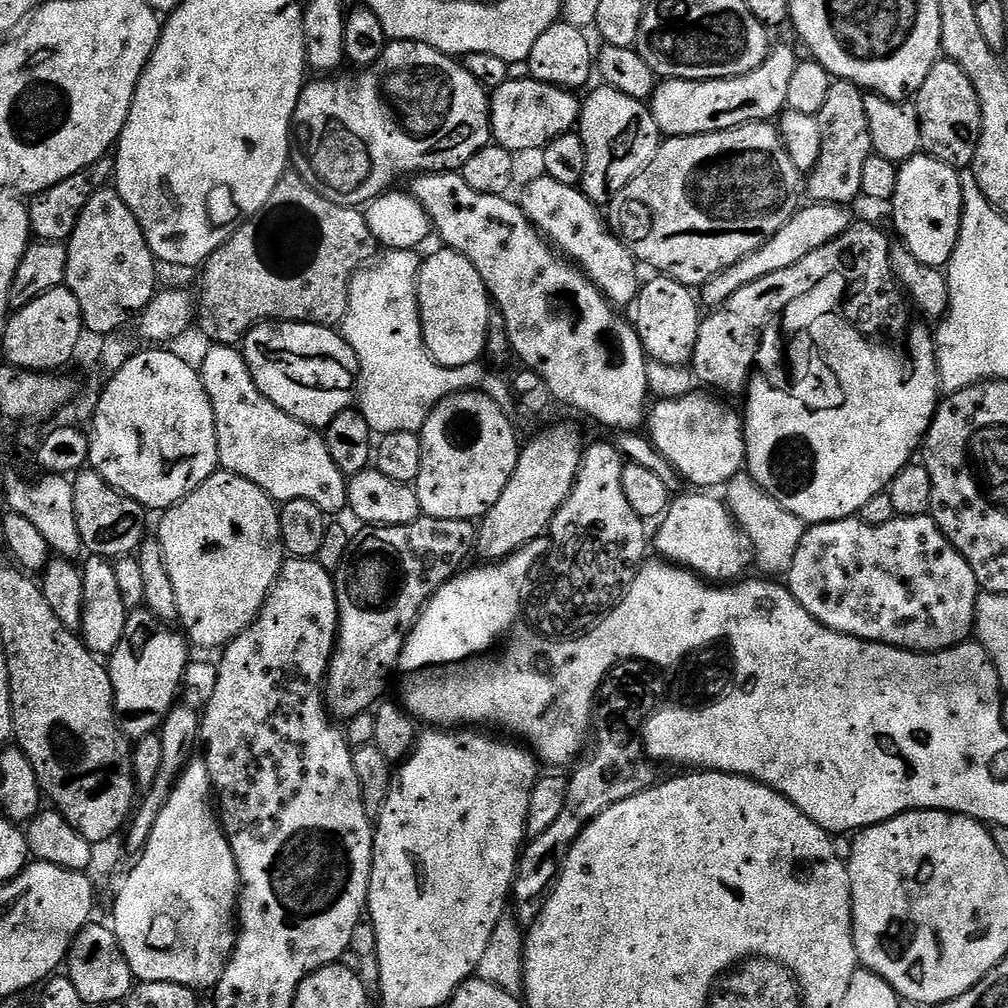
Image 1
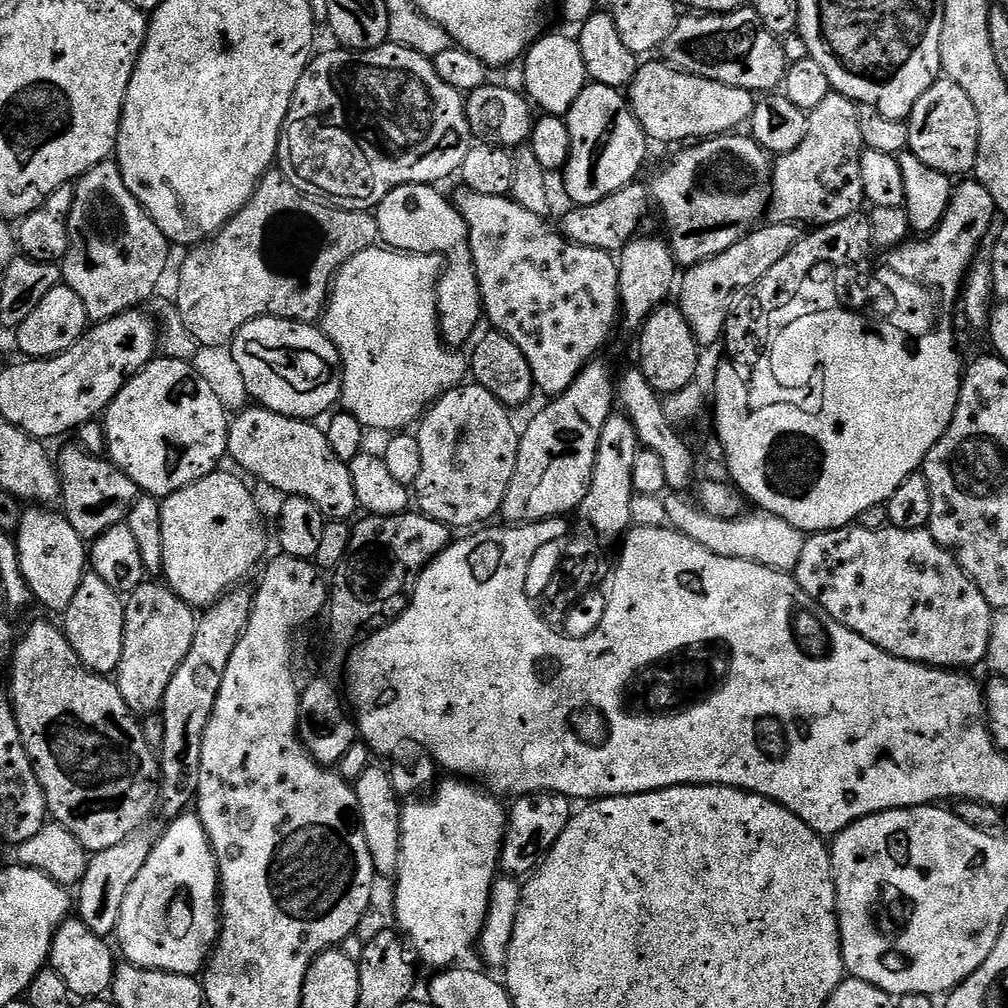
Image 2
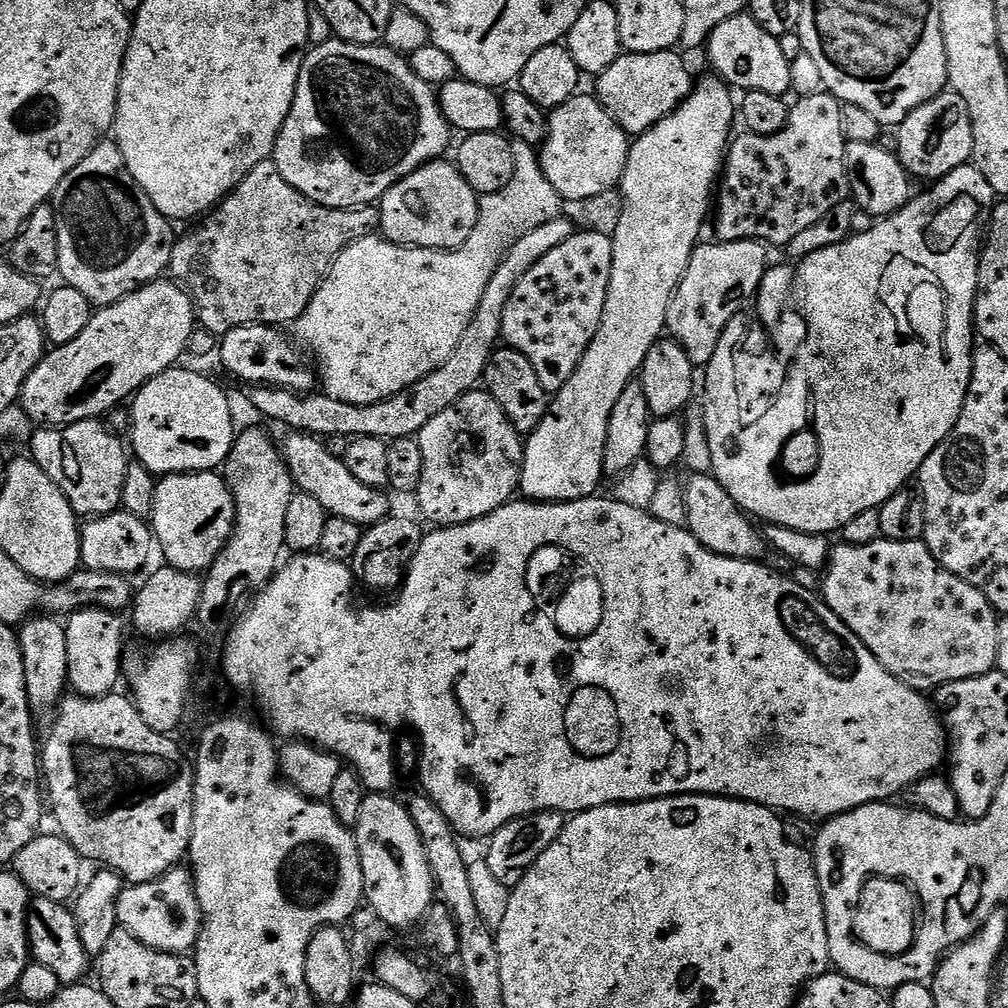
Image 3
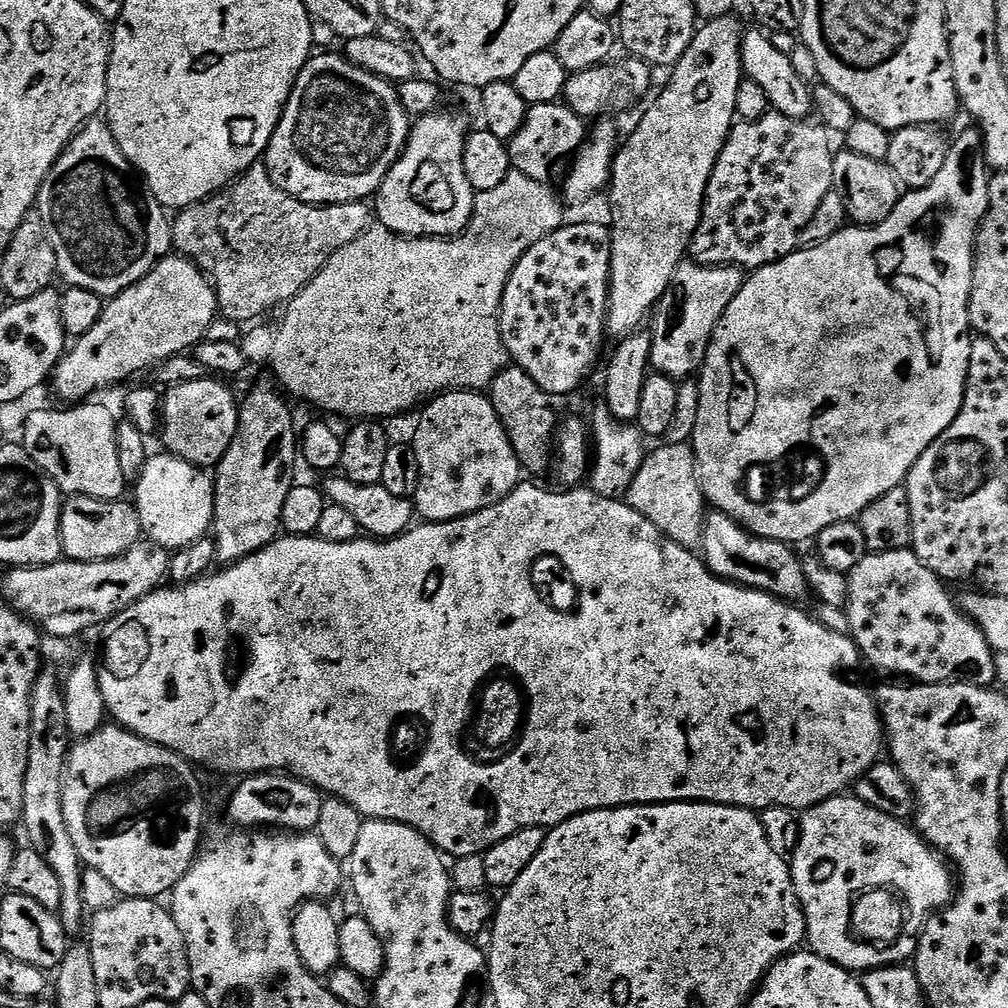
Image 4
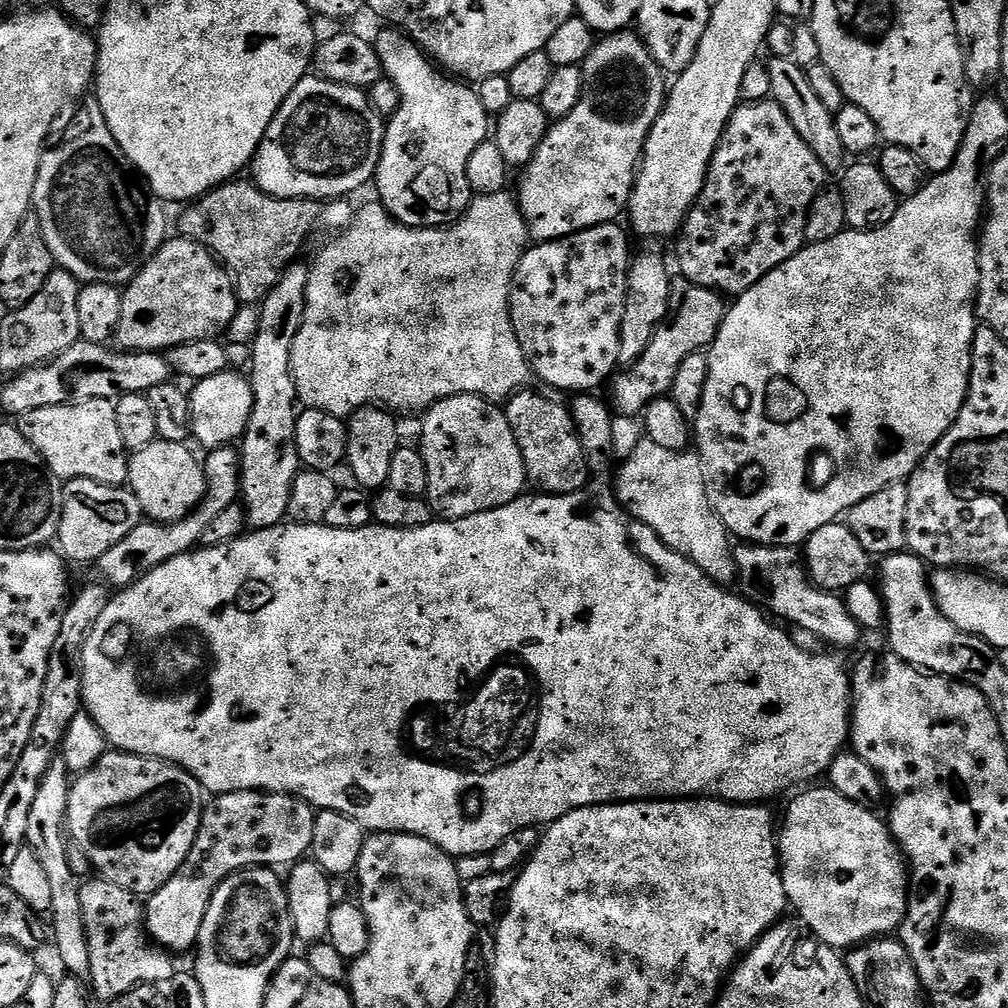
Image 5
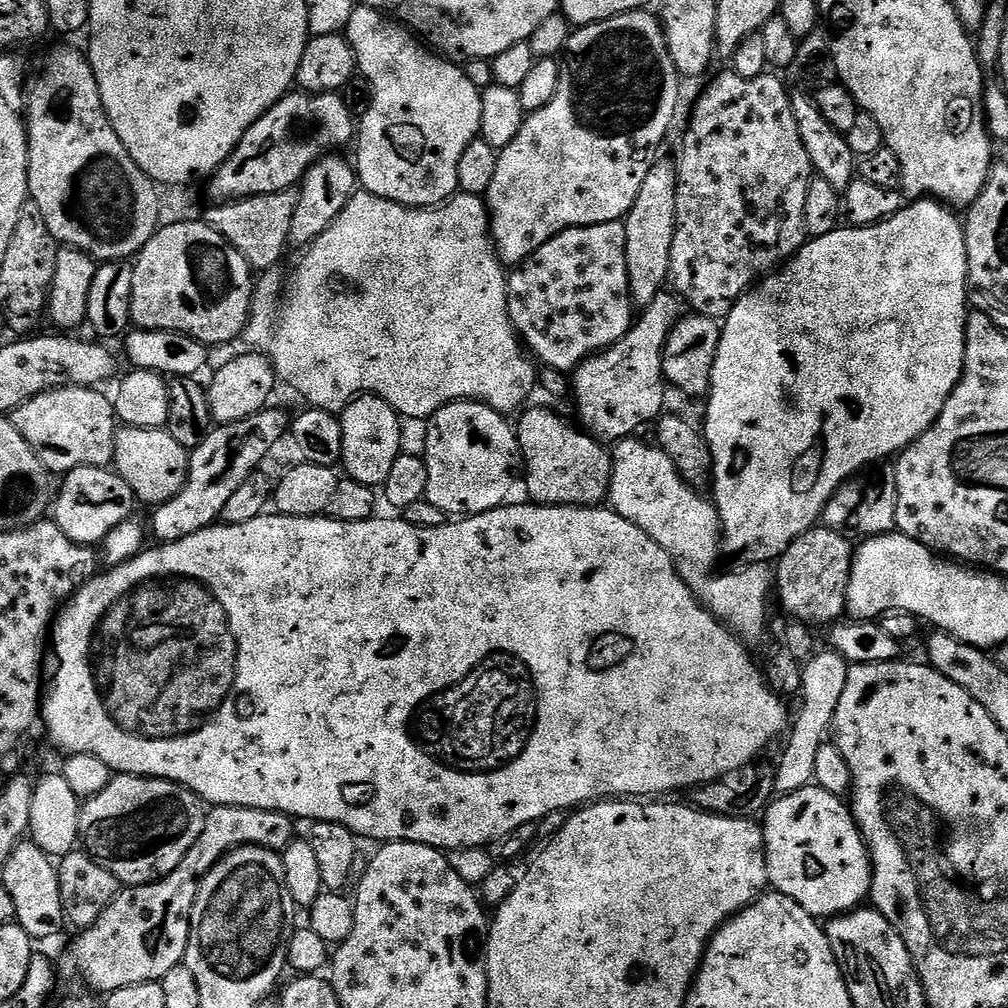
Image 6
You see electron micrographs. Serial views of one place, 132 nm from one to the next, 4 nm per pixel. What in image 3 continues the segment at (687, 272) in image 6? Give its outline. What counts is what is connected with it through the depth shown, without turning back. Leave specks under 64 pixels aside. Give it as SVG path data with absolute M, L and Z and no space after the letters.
M825 90L813 96L801 96L795 102L797 104L793 103L788 109L786 126L782 126L782 130L778 130L778 134L763 136L762 134L745 131L743 133L744 136L738 137L739 135L737 135L729 143L726 159L722 164L722 179L718 184L718 195L714 200L714 220L716 216L715 239L719 243L725 244L726 242L758 240L765 246L773 246L772 244L787 246L797 234L802 234L802 230L807 230L810 226L814 226L814 222L818 222L818 218L823 218L825 214L830 214L830 210L834 210L834 206L843 204L849 199L848 175L846 174L846 162L844 161L844 145L846 141L842 134L842 110L840 109L840 101L831 92Z

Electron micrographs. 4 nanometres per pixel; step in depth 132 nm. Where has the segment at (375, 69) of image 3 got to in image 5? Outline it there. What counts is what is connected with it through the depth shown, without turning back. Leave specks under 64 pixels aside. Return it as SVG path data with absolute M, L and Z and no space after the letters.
M309 74L294 86L270 122L250 165L251 179L266 194L283 200L327 202L351 197L351 192L358 191L363 184L373 183L384 145L385 127L385 117L372 104L365 89L335 84L319 74Z

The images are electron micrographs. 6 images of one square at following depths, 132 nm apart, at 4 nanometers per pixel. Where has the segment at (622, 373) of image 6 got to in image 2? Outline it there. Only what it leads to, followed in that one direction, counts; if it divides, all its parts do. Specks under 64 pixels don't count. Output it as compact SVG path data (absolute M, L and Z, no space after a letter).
M769 223L767 227L757 227L738 242L734 242L730 250L722 250L722 254L694 265L679 277L678 307L697 344L707 346L721 343L726 322L738 301L764 277L766 270L770 270L775 264L782 262L786 254L790 254L802 235L801 229L794 224Z

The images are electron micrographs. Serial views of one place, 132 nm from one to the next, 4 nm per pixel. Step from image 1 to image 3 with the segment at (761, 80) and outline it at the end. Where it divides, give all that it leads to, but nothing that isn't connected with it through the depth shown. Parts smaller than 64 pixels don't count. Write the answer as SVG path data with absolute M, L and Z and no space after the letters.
M679 51L642 54L622 54L617 60L595 77L594 95L604 109L620 123L629 137L641 136L662 118L669 116L692 92L694 76L688 73Z

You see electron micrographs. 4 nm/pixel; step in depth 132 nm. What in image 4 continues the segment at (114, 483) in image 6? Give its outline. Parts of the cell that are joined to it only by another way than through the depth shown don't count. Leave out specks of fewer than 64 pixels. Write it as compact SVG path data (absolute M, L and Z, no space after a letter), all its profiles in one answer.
M68 496L60 519L63 555L69 560L109 560L121 556L141 539L140 516L123 499L99 500L89 496Z

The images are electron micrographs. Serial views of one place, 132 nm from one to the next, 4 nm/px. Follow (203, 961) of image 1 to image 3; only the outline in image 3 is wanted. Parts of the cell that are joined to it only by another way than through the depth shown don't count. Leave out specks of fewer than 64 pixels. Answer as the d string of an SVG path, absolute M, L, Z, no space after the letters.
M184 866L171 868L166 875L148 884L125 887L118 897L119 927L134 934L138 942L159 952L191 953L200 937L201 923L196 885L191 871Z

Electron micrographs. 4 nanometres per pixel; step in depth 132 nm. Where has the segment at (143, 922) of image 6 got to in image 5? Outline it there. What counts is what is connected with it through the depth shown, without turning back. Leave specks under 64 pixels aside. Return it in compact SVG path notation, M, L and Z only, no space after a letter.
M222 792L213 795L205 803L200 829L186 862L182 862L179 870L157 892L147 897L146 927L149 937L169 953L191 953L196 946L198 930L202 930L202 918L206 918L206 906L210 906L210 898L214 898L214 890L218 890L220 883L244 868L275 869L276 864L291 866L305 859L311 853L314 842L316 813L317 809L311 804L285 792Z

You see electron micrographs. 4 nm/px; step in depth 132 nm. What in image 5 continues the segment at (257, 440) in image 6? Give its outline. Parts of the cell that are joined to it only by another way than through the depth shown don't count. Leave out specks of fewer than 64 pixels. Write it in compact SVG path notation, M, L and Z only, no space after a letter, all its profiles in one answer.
M235 447L211 449L203 457L202 463L208 491L195 512L176 524L141 522L137 528L130 530L130 534L126 534L126 538L122 538L122 542L106 550L106 554L100 557L98 561L100 572L109 580L107 583L113 589L128 588L150 570L170 562L170 558L178 558L182 554L193 551L203 541L206 526L210 526L210 522L214 522L214 518L218 518L218 514L222 514L226 506L237 503L241 499L240 453Z

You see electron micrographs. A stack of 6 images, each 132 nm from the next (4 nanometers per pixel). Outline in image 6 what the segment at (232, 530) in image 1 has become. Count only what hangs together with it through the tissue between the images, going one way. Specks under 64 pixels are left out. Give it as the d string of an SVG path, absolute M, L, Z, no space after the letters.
M121 427L114 442L114 470L124 479L126 486L136 495L141 505L159 506L170 502L188 484L188 462L190 452L178 444L164 428L126 428Z

